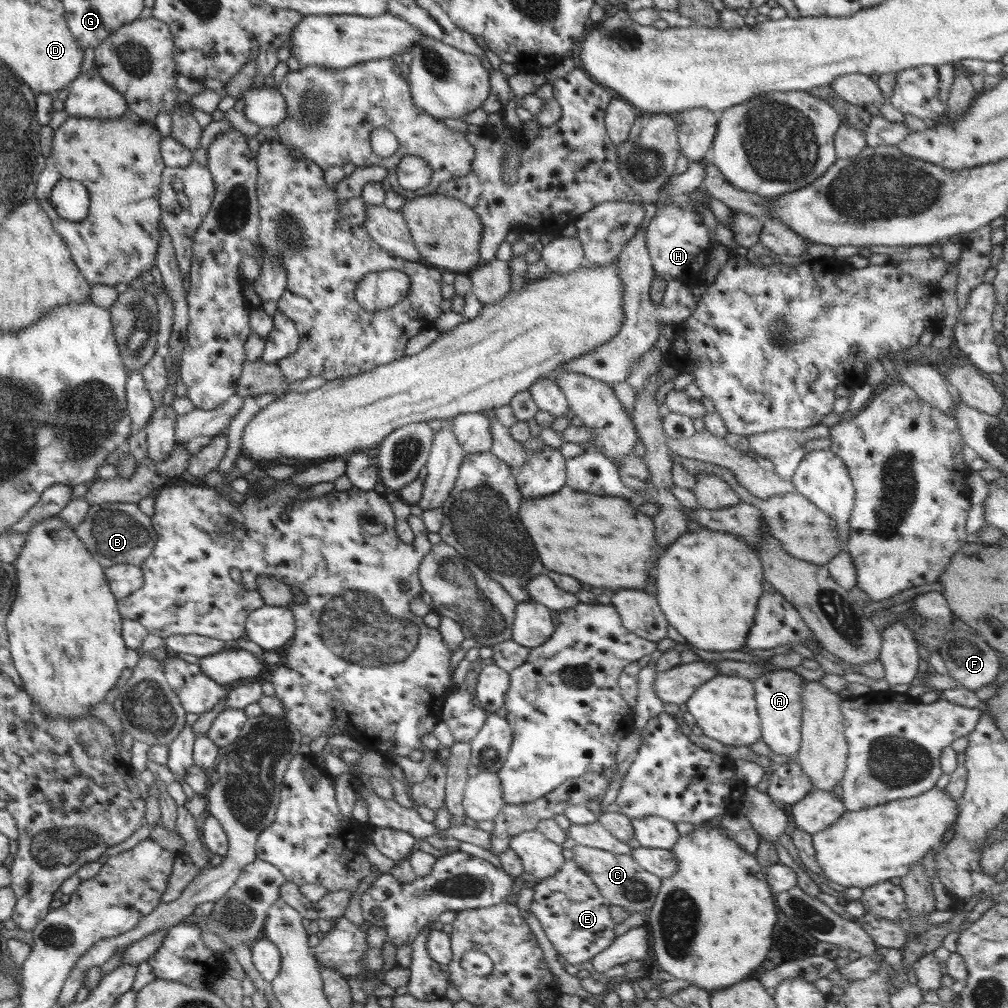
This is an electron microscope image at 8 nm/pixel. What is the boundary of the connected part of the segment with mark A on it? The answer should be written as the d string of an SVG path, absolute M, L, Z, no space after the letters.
M781 669L776 672L766 671L758 680L751 683L755 689L757 712L761 723L761 739L771 751L793 760L802 742L802 706L800 703L802 678L792 670Z

